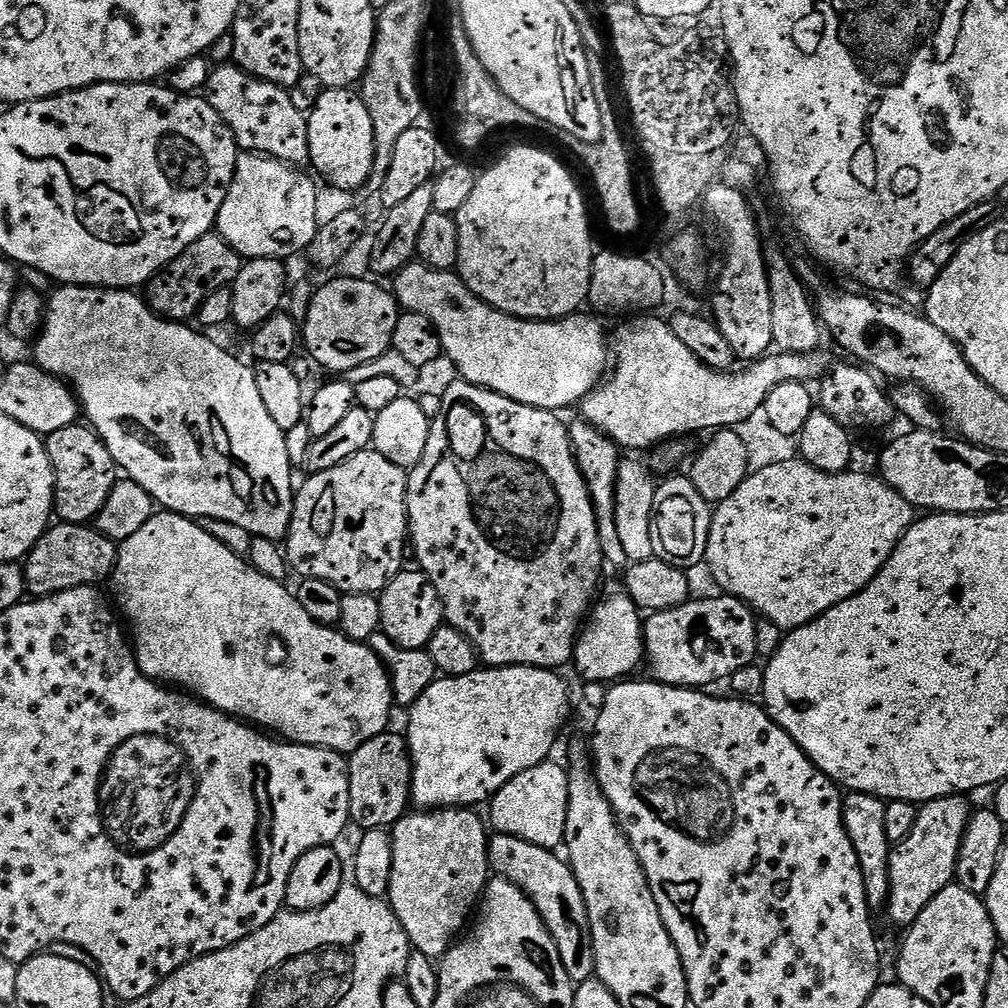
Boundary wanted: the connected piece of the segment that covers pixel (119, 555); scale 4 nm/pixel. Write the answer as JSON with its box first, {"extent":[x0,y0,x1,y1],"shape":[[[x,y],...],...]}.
{"extent":[110,510,394,754],"shape":[[[167,510],[157,511],[150,518],[150,522],[146,522],[146,526],[142,526],[142,530],[134,534],[134,538],[126,538],[119,545],[116,553],[116,571],[110,577],[110,584],[116,587],[116,596],[120,599],[129,622],[132,623],[130,636],[134,641],[140,672],[161,685],[175,686],[191,694],[195,699],[209,704],[211,708],[217,708],[219,712],[235,716],[237,720],[247,722],[249,725],[271,730],[285,741],[325,748],[331,752],[351,754],[358,750],[358,746],[370,742],[370,738],[389,731],[388,719],[392,716],[392,708],[394,709],[392,680],[379,655],[367,643],[351,640],[335,627],[314,622],[314,618],[310,618],[310,614],[302,610],[295,595],[289,589],[288,592],[284,589],[285,585],[281,581],[258,574],[258,570],[250,567],[249,561],[243,555],[233,553],[222,542],[208,534],[193,517],[179,516],[178,513]]]}

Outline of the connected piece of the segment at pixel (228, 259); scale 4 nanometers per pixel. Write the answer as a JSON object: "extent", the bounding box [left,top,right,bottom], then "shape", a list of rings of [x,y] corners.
{"extent":[146,234,242,321],"shape":[[[219,234],[203,236],[152,279],[146,288],[146,303],[156,315],[163,316],[165,320],[191,321],[191,316],[193,319],[199,313],[210,294],[236,283],[241,267],[242,257]]]}

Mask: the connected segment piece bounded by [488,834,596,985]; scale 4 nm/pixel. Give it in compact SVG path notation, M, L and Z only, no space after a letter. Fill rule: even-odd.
M500 834L493 835L488 842L488 863L491 871L501 880L509 880L514 886L521 888L538 910L542 922L558 946L558 954L562 958L562 966L566 966L566 974L572 979L573 985L581 984L596 976L596 959L592 949L590 934L590 918L586 914L586 902L582 898L582 890L578 886L578 878L574 878L572 866L567 859L556 857L557 853L550 848L534 846L517 836Z

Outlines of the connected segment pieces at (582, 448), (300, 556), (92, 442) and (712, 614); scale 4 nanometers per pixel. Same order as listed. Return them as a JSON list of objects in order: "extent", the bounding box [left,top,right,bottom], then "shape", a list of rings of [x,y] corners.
[{"extent":[569,420,631,571],"shape":[[[577,420],[569,425],[572,448],[576,452],[576,461],[579,463],[580,472],[587,482],[590,490],[592,505],[595,508],[595,521],[598,522],[598,540],[602,547],[602,554],[607,567],[614,567],[625,571],[631,560],[626,550],[623,549],[622,538],[619,537],[616,516],[616,484],[617,472],[622,463],[621,449],[612,439],[601,434],[592,424],[585,420]]]},{"extent":[286,450,410,594],"shape":[[[369,450],[367,452],[359,452],[358,454],[354,454],[354,458],[350,458],[346,462],[342,462],[338,466],[334,466],[334,470],[326,470],[325,472],[317,472],[315,474],[309,475],[309,480],[305,482],[304,485],[299,485],[298,491],[294,496],[294,503],[292,506],[292,525],[290,526],[290,530],[288,531],[286,537],[286,555],[288,558],[288,562],[293,573],[297,572],[297,577],[306,579],[306,580],[321,580],[322,582],[330,582],[336,589],[342,594],[347,594],[350,592],[367,592],[369,594],[379,594],[384,591],[384,587],[389,584],[390,581],[393,580],[402,571],[405,567],[404,564],[404,548],[406,552],[406,545],[409,543],[410,537],[408,534],[408,472],[405,469],[399,468],[398,466],[394,466],[394,462],[390,462],[386,458],[382,458],[382,454],[378,454],[375,450]]]},{"extent":[46,422,118,525],"shape":[[[80,422],[47,433],[46,443],[56,475],[55,515],[66,524],[91,525],[106,506],[118,479],[118,465],[110,450],[91,427]]]},{"extent":[643,594,757,690],"shape":[[[715,594],[709,600],[696,600],[696,598],[689,599],[687,604],[683,604],[681,608],[671,608],[670,610],[662,610],[661,612],[653,612],[643,621],[644,625],[644,647],[647,655],[650,657],[650,664],[652,660],[652,672],[650,672],[651,679],[661,684],[673,684],[675,688],[695,688],[697,690],[707,689],[707,684],[716,684],[719,680],[727,681],[738,670],[742,670],[742,666],[753,663],[757,659],[757,652],[755,646],[755,634],[757,617],[754,615],[753,609],[749,608],[742,600],[737,600],[732,594]]]}]

